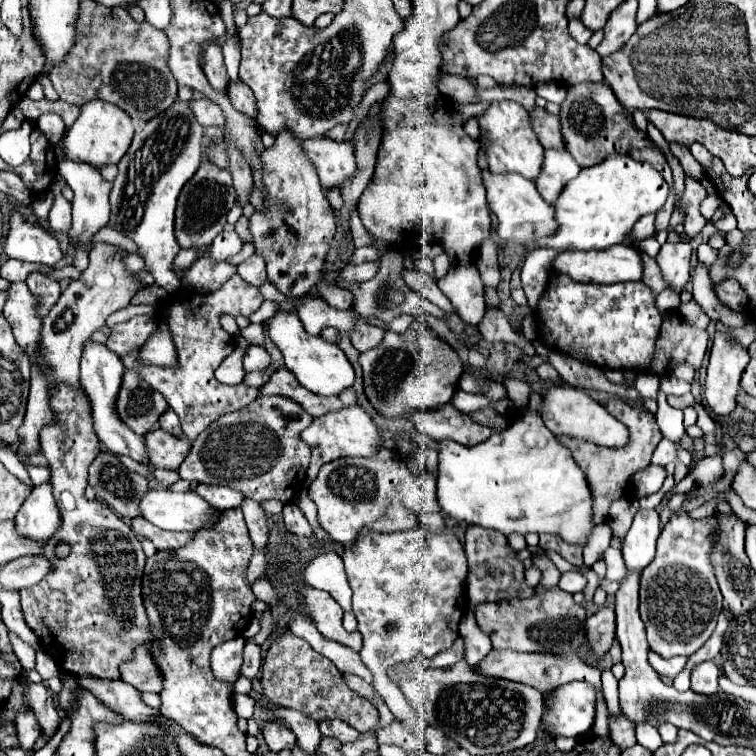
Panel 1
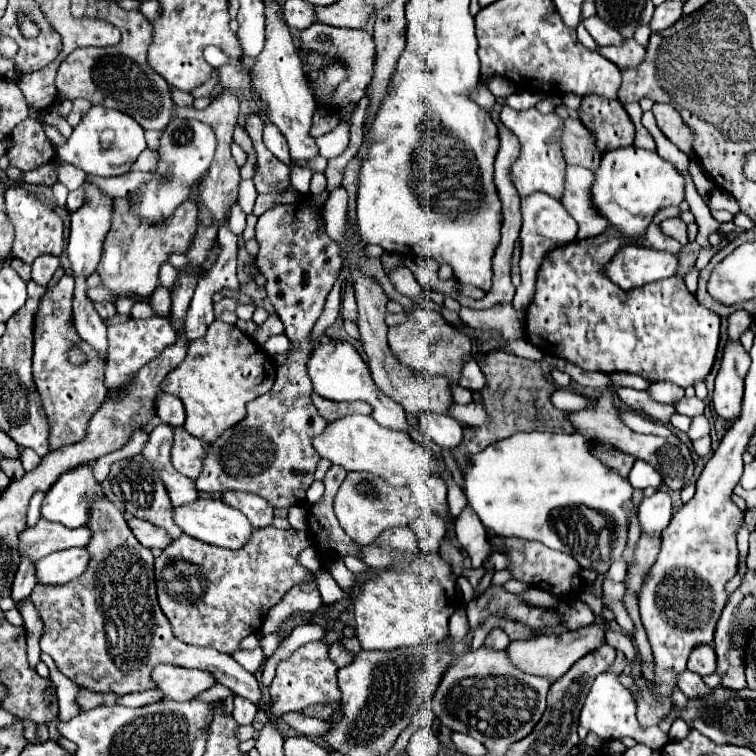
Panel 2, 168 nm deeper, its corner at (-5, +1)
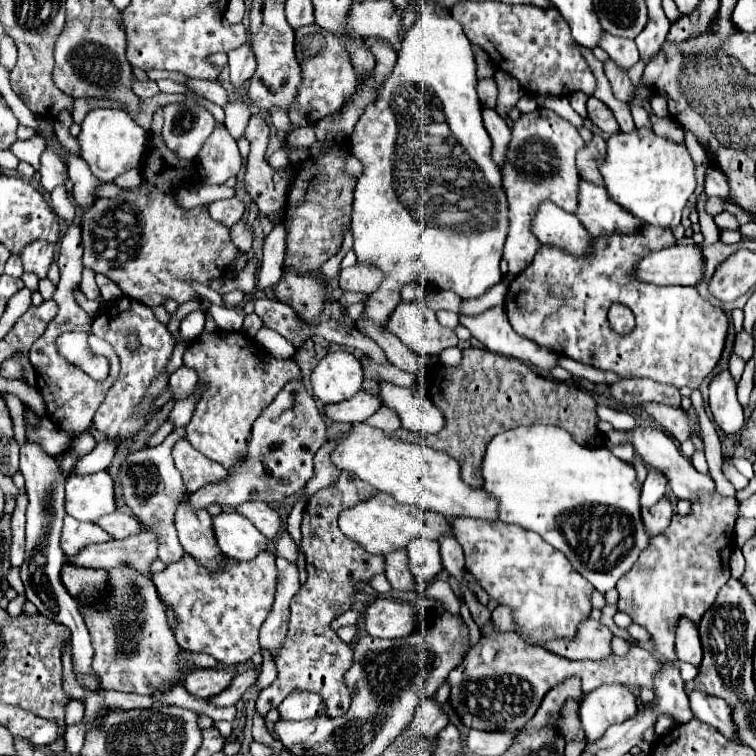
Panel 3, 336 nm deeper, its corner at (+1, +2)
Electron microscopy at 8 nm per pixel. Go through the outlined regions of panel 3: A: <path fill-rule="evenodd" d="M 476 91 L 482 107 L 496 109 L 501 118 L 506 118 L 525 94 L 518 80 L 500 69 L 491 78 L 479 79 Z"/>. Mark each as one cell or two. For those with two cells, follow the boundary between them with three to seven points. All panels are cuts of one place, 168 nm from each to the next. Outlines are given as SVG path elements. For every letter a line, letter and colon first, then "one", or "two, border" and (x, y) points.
A: two, border (494, 77), (497, 87), (495, 108)

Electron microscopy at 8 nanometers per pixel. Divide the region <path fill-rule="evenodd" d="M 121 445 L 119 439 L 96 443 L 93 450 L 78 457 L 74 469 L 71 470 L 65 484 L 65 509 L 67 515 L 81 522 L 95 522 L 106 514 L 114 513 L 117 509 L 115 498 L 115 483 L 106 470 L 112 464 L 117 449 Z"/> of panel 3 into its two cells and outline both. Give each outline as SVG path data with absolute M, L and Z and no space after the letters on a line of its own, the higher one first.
M119 439L96 443L96 446L88 454L78 457L71 473L75 476L86 477L107 470L114 460L119 445L121 445Z
M106 470L95 474L75 476L70 473L65 484L67 515L81 522L95 522L117 509L115 483Z

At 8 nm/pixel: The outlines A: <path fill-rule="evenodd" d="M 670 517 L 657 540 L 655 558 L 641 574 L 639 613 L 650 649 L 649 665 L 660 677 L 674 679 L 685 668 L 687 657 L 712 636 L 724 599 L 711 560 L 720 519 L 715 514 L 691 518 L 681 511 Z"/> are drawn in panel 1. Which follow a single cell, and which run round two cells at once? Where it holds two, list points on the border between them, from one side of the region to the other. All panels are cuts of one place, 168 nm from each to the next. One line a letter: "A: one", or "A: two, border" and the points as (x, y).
A: two, border (650, 651), (656, 652), (663, 658), (675, 655), (684, 655), (686, 657)

